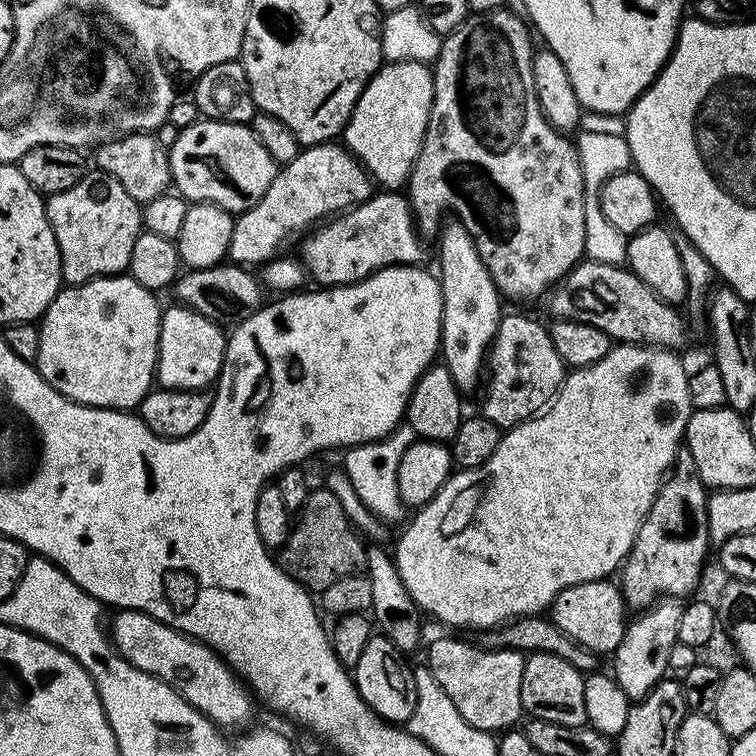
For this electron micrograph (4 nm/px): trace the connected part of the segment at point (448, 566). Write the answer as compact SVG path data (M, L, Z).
M617 343L606 354L606 358L585 368L569 371L551 404L531 420L523 420L521 424L507 429L501 435L498 450L490 454L486 463L477 468L453 471L436 497L415 513L416 517L409 522L408 529L401 534L400 541L394 547L398 574L421 613L428 615L429 612L434 619L441 620L452 628L491 630L522 616L543 613L551 609L554 598L558 598L562 590L582 582L611 577L623 565L660 485L664 483L666 473L676 460L676 453L682 447L684 431L694 411L688 385L690 372L689 369L684 369L683 362L676 356L679 355L675 351L666 348Z

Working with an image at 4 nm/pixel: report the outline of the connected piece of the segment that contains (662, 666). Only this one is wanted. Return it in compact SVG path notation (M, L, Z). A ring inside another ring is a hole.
M664 598L645 608L636 621L624 629L622 642L618 642L615 652L611 653L610 674L622 686L629 702L646 698L658 686L658 682L669 675L670 650L678 641L678 622L682 618L682 604L676 598Z

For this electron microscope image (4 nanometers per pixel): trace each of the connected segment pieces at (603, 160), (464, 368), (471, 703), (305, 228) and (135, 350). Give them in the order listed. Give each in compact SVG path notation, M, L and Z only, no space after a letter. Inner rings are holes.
M580 130L575 133L574 143L582 170L582 186L586 202L586 246L584 251L587 259L597 260L603 264L623 265L628 259L628 237L622 234L622 230L617 230L613 226L606 218L606 214L602 214L600 195L602 186L606 186L610 177L629 171L633 167L627 135Z
M449 219L438 233L439 240L438 279L444 303L439 355L442 357L443 367L450 370L450 378L454 378L457 388L461 393L468 394L476 387L476 391L481 387L492 339L496 336L502 319L502 311L500 312L502 297L500 291L496 289L496 283L490 278L470 234L459 220Z
M440 636L428 648L426 667L430 674L434 674L434 682L446 690L458 714L462 714L470 726L483 732L500 734L521 723L520 716L524 712L522 670L525 659L525 653L512 652L508 648L475 648L464 640Z
M329 142L301 147L298 158L277 171L274 182L270 182L270 190L262 194L260 201L235 217L236 225L230 238L227 259L241 266L259 266L267 260L275 260L283 249L280 247L287 240L294 239L296 232L307 233L317 222L355 208L373 194L374 181L368 169L343 143Z
M121 274L119 276L100 276L97 280L91 280L85 284L61 287L59 294L50 302L50 306L44 312L38 327L40 337L38 338L38 358L34 366L58 390L58 394L65 400L73 400L86 408L115 408L117 410L139 409L142 398L153 391L156 378L156 363L158 362L158 338L160 337L160 313L162 304L156 301L157 293L153 289L142 286L133 276Z

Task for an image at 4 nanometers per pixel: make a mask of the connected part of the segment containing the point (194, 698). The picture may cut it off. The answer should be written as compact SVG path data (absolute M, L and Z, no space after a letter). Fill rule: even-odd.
M125 608L115 615L110 620L110 639L122 659L166 682L190 707L210 717L221 729L245 727L243 724L252 716L253 697L244 681L213 648L145 612Z

